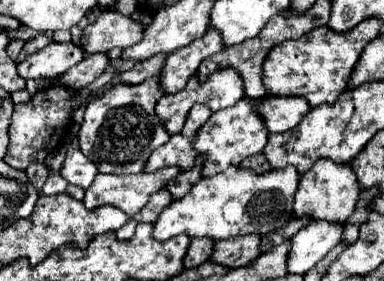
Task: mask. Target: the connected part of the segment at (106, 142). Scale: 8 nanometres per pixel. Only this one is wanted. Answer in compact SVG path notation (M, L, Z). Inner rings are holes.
M157 78L145 80L139 86L117 84L103 96L91 100L85 108L83 124L79 128L79 148L91 158L103 174L137 174L143 172L147 158L169 138L167 130L155 116L155 104L163 96Z

